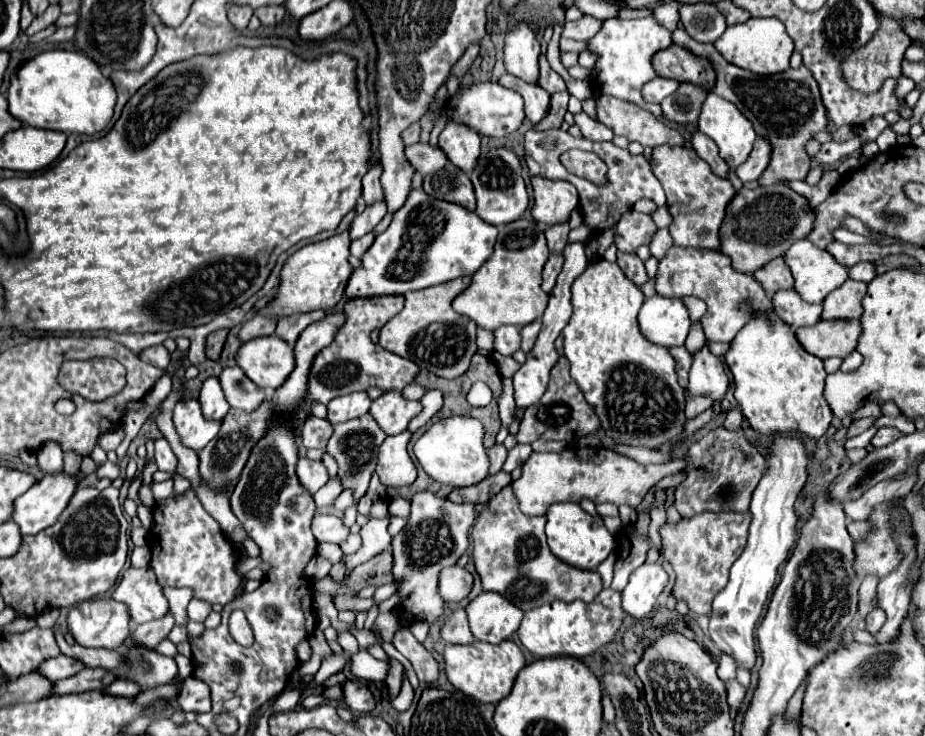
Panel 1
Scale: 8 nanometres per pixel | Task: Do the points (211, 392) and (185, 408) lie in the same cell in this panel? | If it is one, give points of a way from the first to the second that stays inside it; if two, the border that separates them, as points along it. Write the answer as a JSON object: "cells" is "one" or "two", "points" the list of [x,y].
{"cells":"two","points":[[196,395],[196,397],[200,400],[200,405],[203,407],[204,417],[210,418],[211,420],[218,420],[222,422]]}

